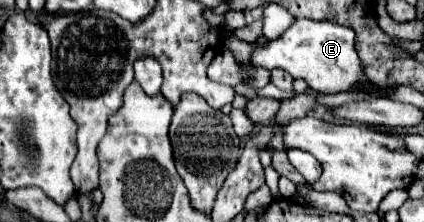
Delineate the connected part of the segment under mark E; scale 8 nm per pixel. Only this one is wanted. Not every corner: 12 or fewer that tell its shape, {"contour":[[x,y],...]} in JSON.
{"contour":[[295,19],[251,61],[283,69],[319,93],[355,87],[387,95],[365,75],[355,35]]}

